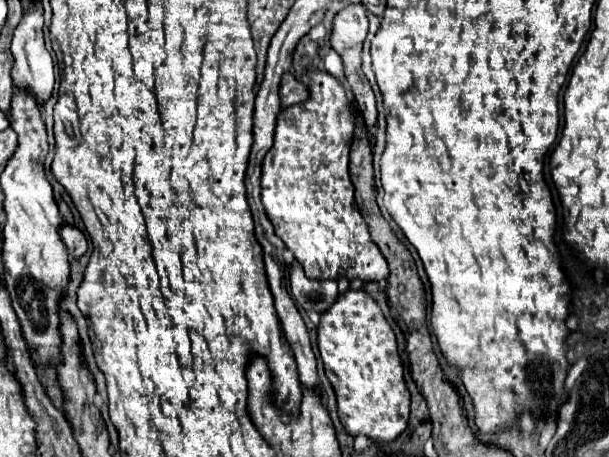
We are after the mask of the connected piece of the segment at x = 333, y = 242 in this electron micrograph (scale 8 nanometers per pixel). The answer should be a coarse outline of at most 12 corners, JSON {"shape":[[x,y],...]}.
{"shape":[[313,68],[261,198],[307,278],[387,280],[353,198],[351,98]]}

